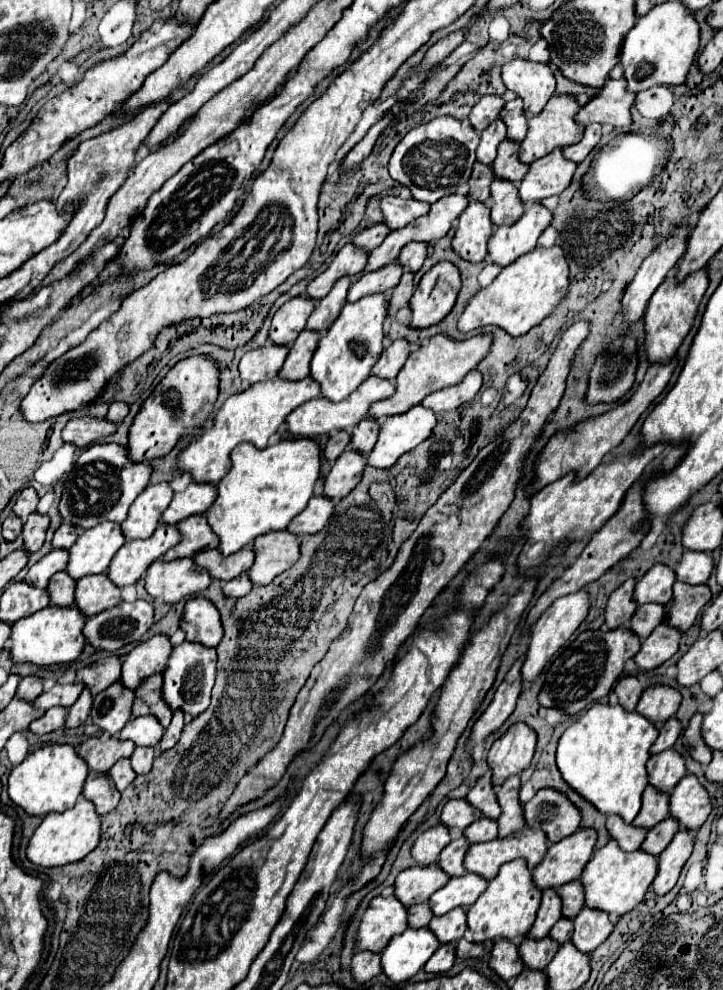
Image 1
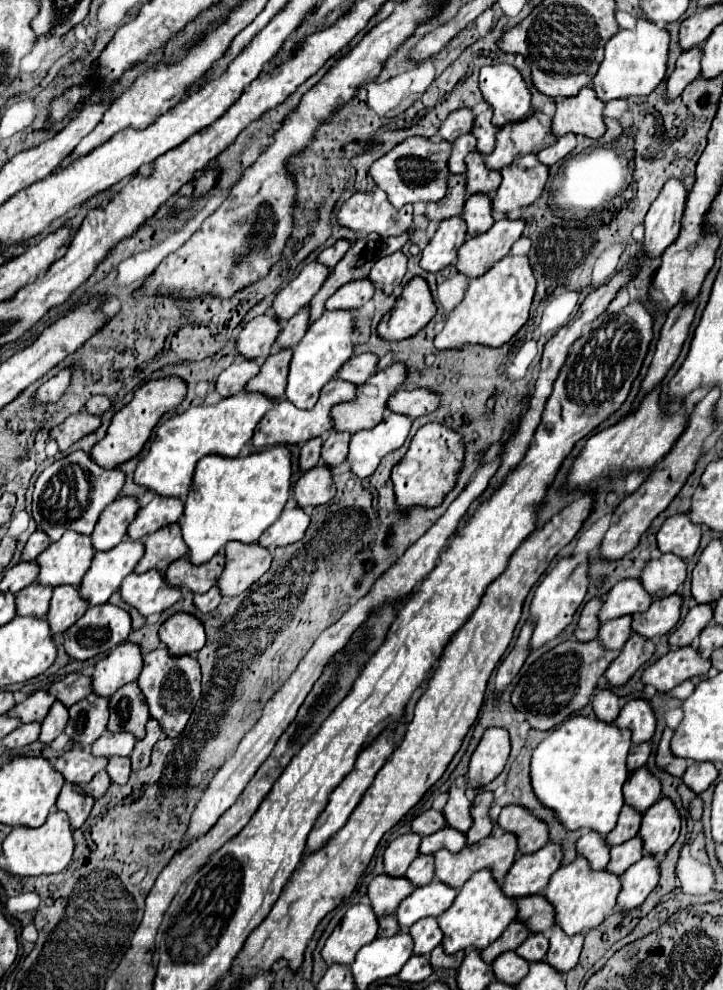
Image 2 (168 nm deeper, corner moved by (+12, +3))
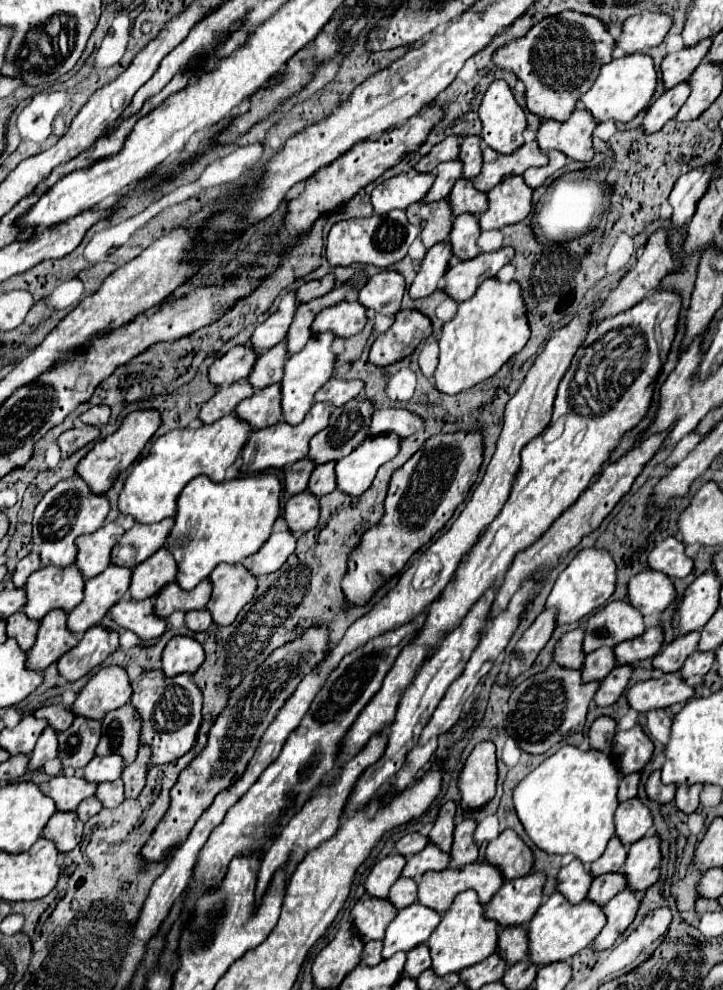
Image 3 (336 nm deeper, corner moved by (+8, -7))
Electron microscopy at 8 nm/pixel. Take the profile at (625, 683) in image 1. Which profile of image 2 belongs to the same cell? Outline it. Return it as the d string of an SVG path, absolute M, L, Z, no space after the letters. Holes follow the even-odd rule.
M601 690L593 698L593 712L601 722L613 722L619 716L619 710L619 698L611 690Z

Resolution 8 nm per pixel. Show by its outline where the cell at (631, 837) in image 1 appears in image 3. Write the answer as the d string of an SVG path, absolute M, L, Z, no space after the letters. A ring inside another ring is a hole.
M573 858L567 866L561 868L557 890L563 892L569 902L577 904L585 900L591 882L593 882L593 876L589 876L589 868L583 866L577 858Z

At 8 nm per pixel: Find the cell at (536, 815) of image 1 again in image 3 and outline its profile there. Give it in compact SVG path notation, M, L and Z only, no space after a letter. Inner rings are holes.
M503 830L495 840L489 842L485 850L487 862L501 868L507 880L521 878L533 870L533 850L517 836L513 830Z

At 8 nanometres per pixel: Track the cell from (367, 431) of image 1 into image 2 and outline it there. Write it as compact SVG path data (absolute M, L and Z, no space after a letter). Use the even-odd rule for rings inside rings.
M327 434L323 440L323 450L321 450L321 460L325 466L335 468L345 462L347 454L347 444L349 444L349 434Z

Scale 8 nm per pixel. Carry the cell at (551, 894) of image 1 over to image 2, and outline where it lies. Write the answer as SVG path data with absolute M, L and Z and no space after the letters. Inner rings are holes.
M521 922L509 924L509 926L505 928L505 932L503 932L491 946L487 946L487 948L481 952L483 962L491 964L499 954L509 952L509 950L515 950L527 936L529 936L529 932L525 930L525 926L521 926Z

